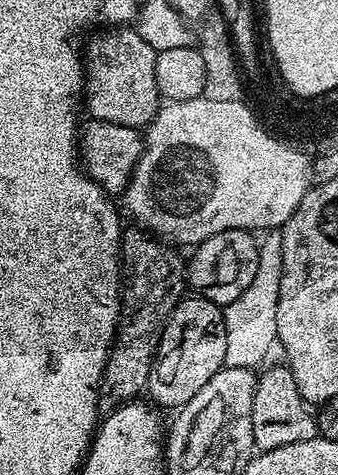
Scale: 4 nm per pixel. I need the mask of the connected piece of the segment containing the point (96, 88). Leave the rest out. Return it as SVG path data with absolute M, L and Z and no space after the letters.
M125 28L120 32L101 32L105 34L90 40L89 51L86 49L83 54L86 77L83 83L83 106L84 109L85 106L89 109L90 119L145 128L163 105L163 94L156 86L155 66L158 51L149 48L147 40L143 40L140 32L129 29L133 28Z

